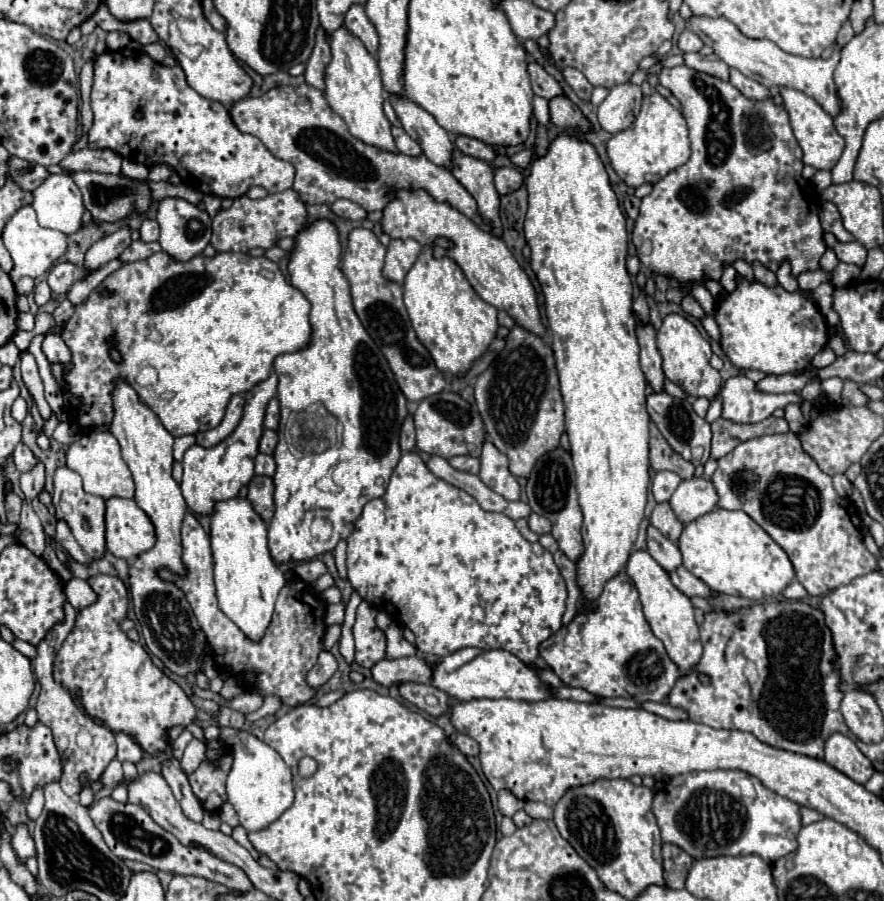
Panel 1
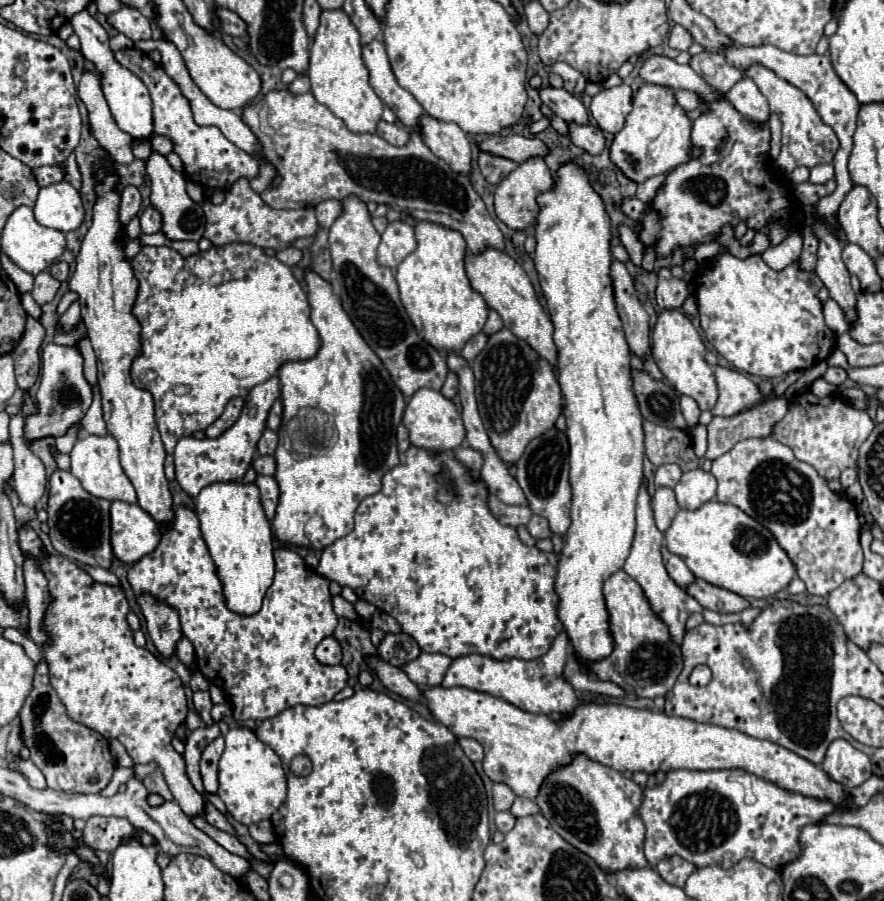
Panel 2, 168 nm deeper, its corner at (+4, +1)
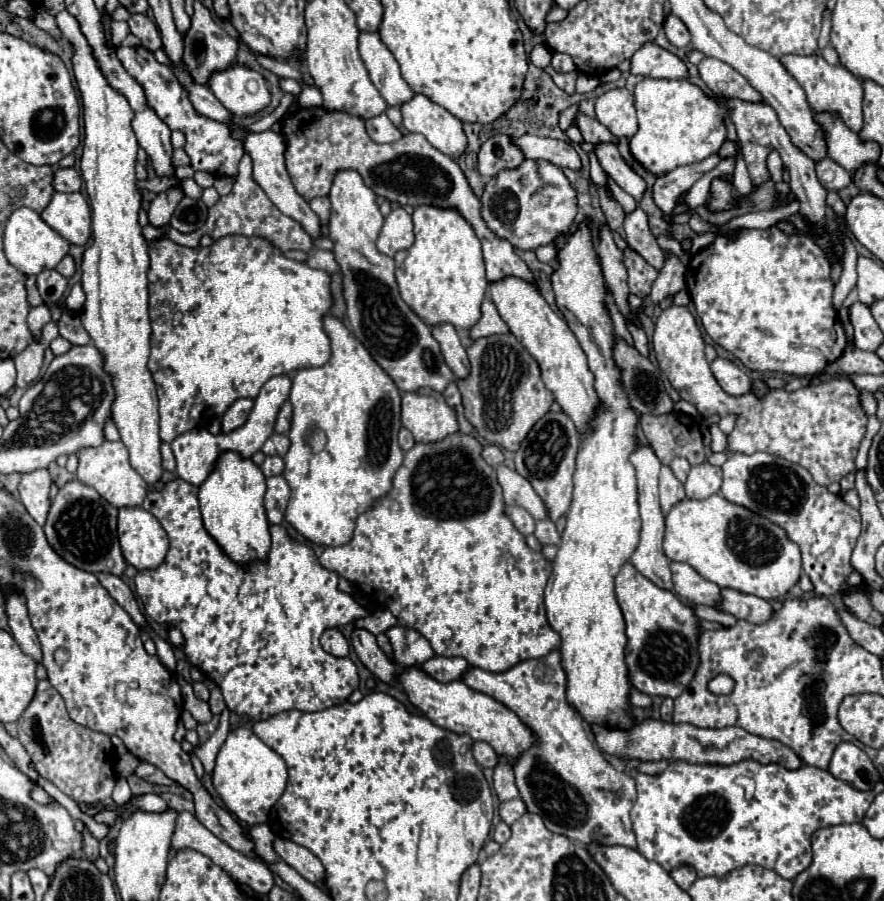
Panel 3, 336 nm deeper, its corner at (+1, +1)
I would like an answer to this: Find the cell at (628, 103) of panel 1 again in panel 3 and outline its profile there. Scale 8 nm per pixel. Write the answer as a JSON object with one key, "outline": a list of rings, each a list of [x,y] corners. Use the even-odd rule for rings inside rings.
{"outline":[[[625,87],[603,93],[595,101],[595,117],[615,137],[633,137],[637,131],[635,99]]]}

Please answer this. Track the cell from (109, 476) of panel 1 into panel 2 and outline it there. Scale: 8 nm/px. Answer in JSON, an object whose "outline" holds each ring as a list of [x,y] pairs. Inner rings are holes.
{"outline":[[[84,435],[78,437],[72,453],[72,475],[80,479],[82,487],[92,493],[94,497],[100,499],[108,499],[108,501],[126,501],[126,503],[136,503],[136,491],[130,483],[130,479],[126,477],[122,465],[120,465],[120,457],[118,457],[118,443],[112,435],[106,437],[96,437],[96,435]]]}

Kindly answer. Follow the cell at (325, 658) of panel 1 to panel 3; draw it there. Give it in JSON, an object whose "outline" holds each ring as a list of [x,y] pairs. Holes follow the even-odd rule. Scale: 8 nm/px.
{"outline":[[[327,629],[321,635],[321,647],[333,657],[347,657],[347,653],[349,653],[349,643],[341,635],[339,629]]]}

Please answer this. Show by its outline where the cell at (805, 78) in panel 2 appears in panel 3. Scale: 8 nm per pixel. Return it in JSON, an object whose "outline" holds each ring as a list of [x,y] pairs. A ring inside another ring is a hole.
{"outline":[[[783,55],[779,57],[783,67],[795,77],[795,81],[805,89],[807,101],[815,113],[831,113],[837,115],[851,131],[859,131],[863,127],[861,115],[861,101],[863,101],[863,87],[861,81],[851,75],[841,65],[829,65],[821,55]]]}

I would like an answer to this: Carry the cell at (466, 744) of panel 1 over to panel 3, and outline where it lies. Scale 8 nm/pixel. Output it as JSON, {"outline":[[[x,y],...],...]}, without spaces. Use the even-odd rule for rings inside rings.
{"outline":[[[475,741],[473,747],[471,747],[471,753],[475,757],[475,761],[481,765],[481,767],[495,767],[497,765],[497,753],[493,751],[493,747],[489,743],[481,743],[481,741]]]}

